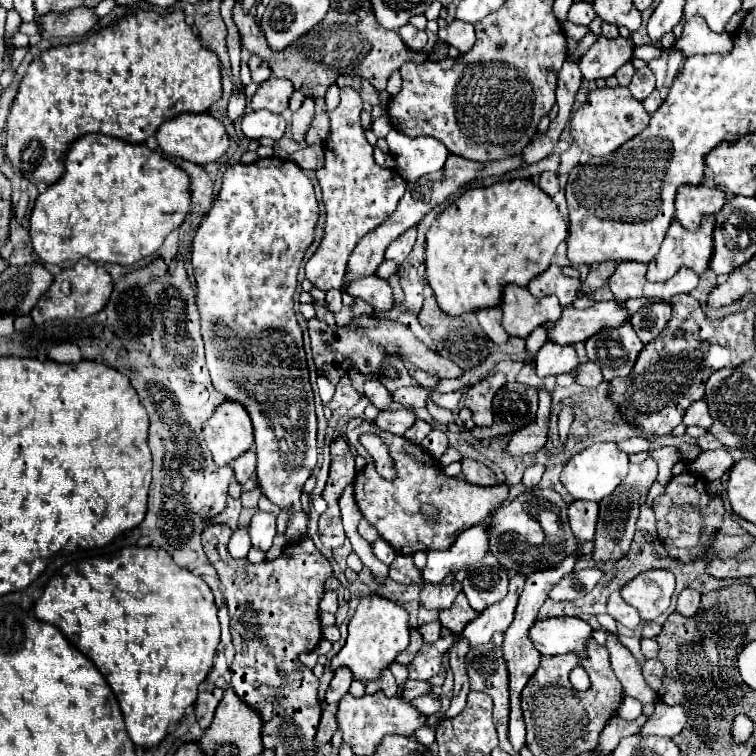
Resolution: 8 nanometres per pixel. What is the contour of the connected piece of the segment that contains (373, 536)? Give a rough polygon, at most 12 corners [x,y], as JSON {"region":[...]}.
{"region":[[368,520],[360,522],[358,532],[370,544],[378,540],[376,530]]}

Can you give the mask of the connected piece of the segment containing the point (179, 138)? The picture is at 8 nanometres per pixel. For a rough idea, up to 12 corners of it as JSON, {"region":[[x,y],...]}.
{"region":[[208,112],[180,114],[156,132],[166,156],[200,166],[230,146]]}

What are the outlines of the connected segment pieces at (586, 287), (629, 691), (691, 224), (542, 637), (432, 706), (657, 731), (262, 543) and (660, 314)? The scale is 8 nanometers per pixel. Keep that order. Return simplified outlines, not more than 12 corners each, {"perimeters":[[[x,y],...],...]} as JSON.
{"perimeters":[[[616,262],[600,264],[588,274],[582,290],[594,292],[604,284]],[[614,632],[606,634],[612,670],[624,696],[642,704],[658,700],[636,658]],[[682,186],[676,194],[676,220],[698,230],[708,214],[726,202],[720,188]],[[542,618],[528,636],[540,654],[584,658],[590,624]],[[418,696],[412,704],[426,716],[436,714],[442,706],[438,698]],[[656,702],[644,736],[676,736],[686,726],[680,706]],[[258,510],[248,532],[252,546],[266,552],[276,536],[276,516]],[[670,304],[640,308],[630,324],[648,344],[670,320]]]}

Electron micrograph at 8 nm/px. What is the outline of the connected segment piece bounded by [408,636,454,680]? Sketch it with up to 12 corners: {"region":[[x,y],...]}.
{"region":[[454,636],[424,644],[408,666],[412,680],[430,680]]}

